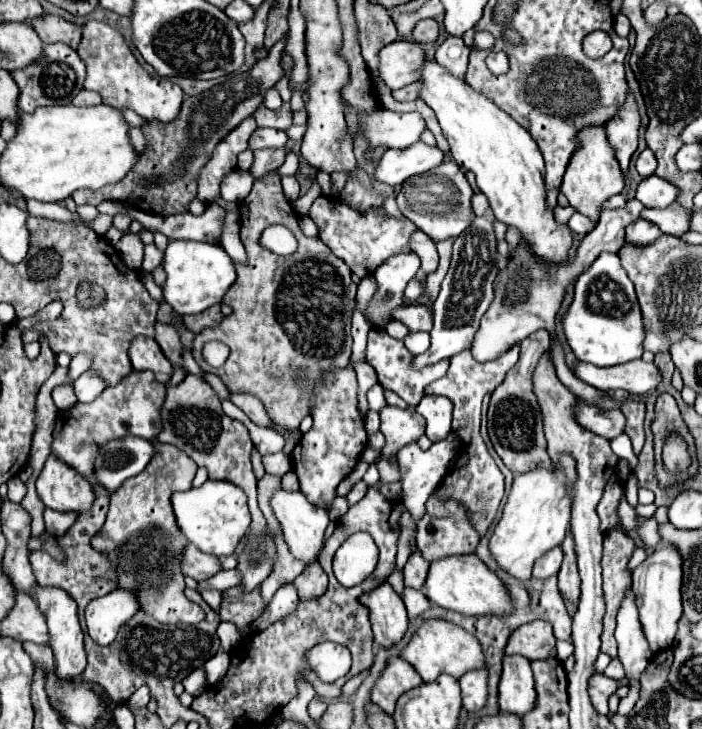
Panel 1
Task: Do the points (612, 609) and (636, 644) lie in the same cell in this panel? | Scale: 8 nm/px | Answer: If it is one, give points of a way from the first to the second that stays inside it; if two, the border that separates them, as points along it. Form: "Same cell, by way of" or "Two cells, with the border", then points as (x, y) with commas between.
Two cells, with the border (617, 658), (618, 644), (615, 638), (616, 617), (623, 600), (626, 598), (626, 593), (631, 590)

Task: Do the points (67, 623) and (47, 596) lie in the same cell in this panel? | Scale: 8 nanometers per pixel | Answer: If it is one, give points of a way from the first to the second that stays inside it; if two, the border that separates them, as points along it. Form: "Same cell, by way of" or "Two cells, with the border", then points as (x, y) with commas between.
Same cell, by way of (62, 604)

